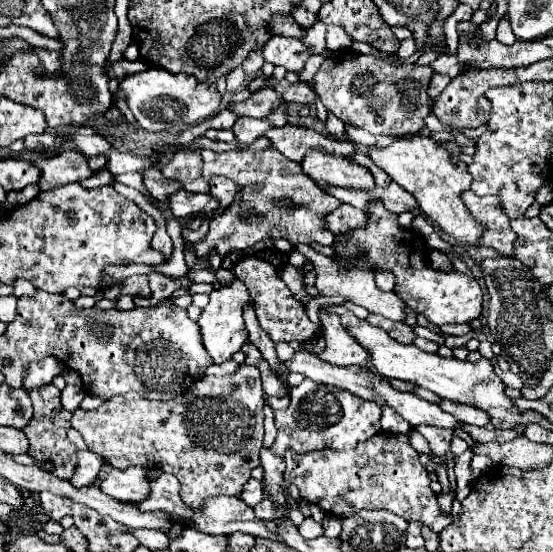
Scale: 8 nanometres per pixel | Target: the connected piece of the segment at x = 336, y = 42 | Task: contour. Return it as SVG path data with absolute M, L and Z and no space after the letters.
M328 26L326 50L338 52L340 48L350 48L350 46L352 46L352 38L348 38L348 34L344 32L342 26Z

